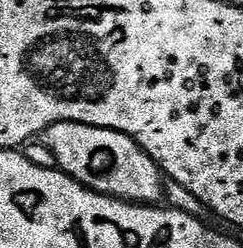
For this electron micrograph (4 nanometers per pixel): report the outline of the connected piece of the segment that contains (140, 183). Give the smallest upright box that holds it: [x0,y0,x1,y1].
[41,122,164,204]

